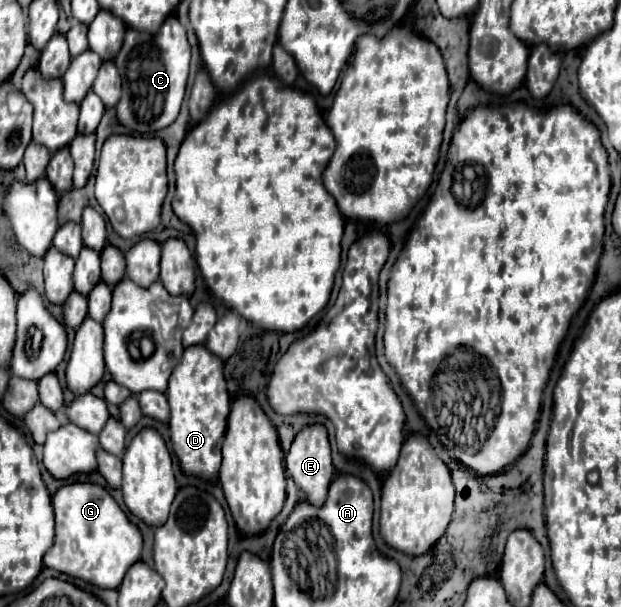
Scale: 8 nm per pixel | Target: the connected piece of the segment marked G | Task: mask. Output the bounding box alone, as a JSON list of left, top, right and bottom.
[43,483,141,589]

